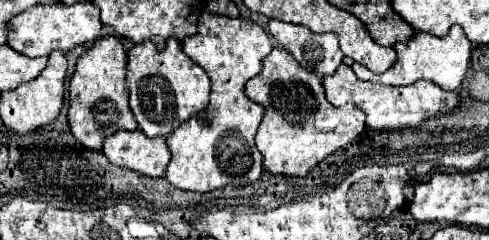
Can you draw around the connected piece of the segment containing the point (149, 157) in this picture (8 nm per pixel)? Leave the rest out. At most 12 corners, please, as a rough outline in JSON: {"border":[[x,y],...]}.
{"border":[[117,131],[101,153],[119,167],[163,177],[171,161],[163,137]]}

